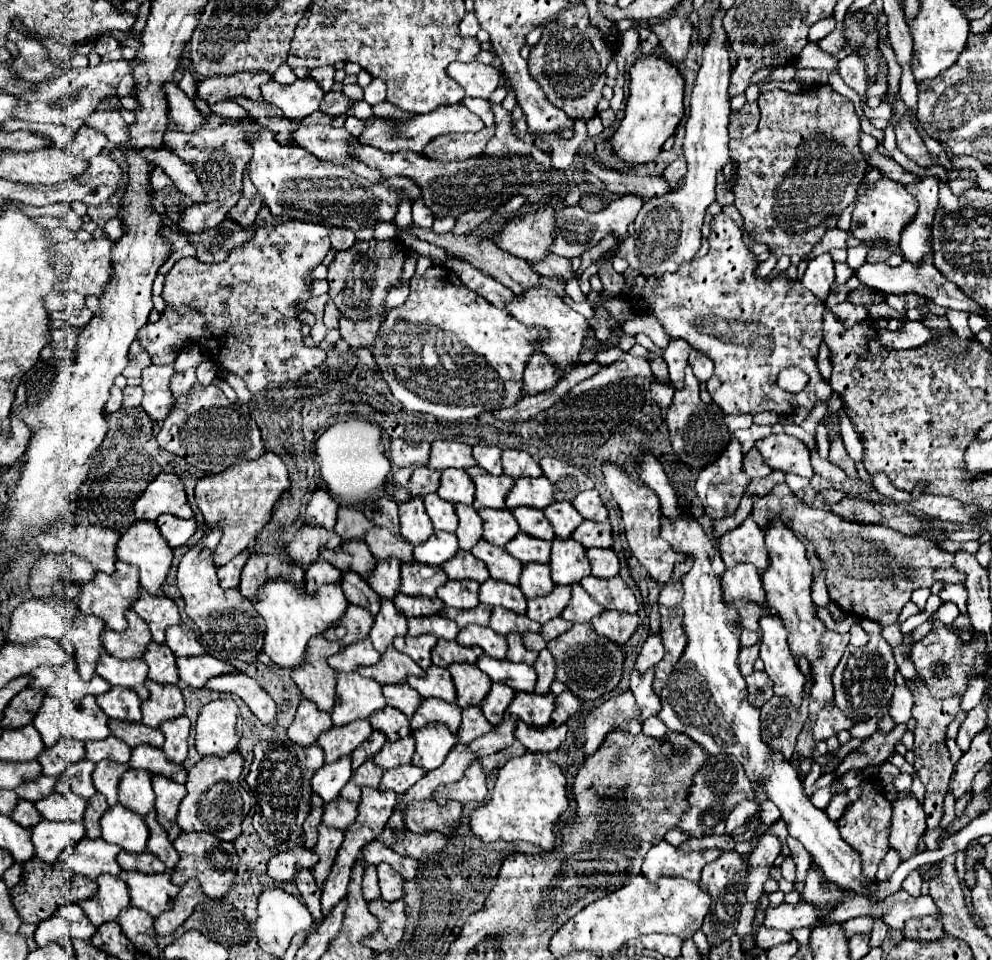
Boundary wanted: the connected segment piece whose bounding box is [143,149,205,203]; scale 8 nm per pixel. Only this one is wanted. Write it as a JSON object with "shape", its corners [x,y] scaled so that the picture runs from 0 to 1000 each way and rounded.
{"shape":[[[150,155],[150,157],[144,157],[144,161],[148,166],[152,166],[156,172],[164,174],[164,178],[174,186],[176,195],[186,201],[195,211],[205,211],[207,209],[207,199],[205,195],[201,193],[201,186],[195,178],[195,174],[191,174],[186,168],[182,168],[178,161],[174,161],[172,157],[168,155]]]}

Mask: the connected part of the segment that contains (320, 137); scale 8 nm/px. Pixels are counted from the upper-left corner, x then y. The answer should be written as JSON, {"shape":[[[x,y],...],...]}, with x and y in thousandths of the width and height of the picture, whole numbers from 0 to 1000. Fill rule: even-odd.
{"shape":[[[301,130],[295,139],[301,153],[309,155],[322,166],[332,166],[336,170],[344,170],[346,174],[352,174],[358,182],[364,182],[376,191],[384,189],[384,178],[370,174],[362,166],[356,166],[352,157],[348,157],[348,149],[360,149],[356,141],[352,141],[346,132],[334,132],[334,130]]]}

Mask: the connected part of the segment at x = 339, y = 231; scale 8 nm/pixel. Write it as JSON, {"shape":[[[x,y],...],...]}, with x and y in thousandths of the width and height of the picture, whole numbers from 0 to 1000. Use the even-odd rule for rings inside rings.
{"shape":[[[334,236],[334,255],[336,259],[350,259],[358,253],[358,243],[348,236]]]}

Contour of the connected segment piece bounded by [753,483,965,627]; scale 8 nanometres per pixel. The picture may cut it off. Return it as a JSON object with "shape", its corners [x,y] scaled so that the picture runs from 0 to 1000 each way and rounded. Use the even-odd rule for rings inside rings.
{"shape":[[[785,503],[783,507],[779,507],[779,511],[775,516],[767,518],[759,526],[759,541],[761,541],[761,545],[769,553],[783,539],[787,541],[787,545],[793,551],[814,559],[822,568],[822,574],[824,574],[824,578],[828,582],[828,589],[832,591],[832,609],[834,609],[834,616],[836,616],[836,624],[840,628],[844,628],[850,636],[856,636],[854,641],[872,643],[872,645],[884,647],[886,651],[894,653],[894,651],[904,647],[904,643],[908,639],[908,632],[918,624],[918,618],[922,614],[941,611],[943,605],[973,607],[973,599],[969,599],[969,595],[965,595],[961,591],[961,576],[955,576],[945,566],[941,566],[941,564],[936,564],[932,559],[910,557],[910,555],[900,553],[900,551],[896,551],[892,547],[866,547],[866,545],[858,545],[858,543],[848,541],[846,536],[840,536],[838,532],[828,532],[828,530],[816,528],[816,526],[807,524],[807,520],[803,520],[791,503]]]}

